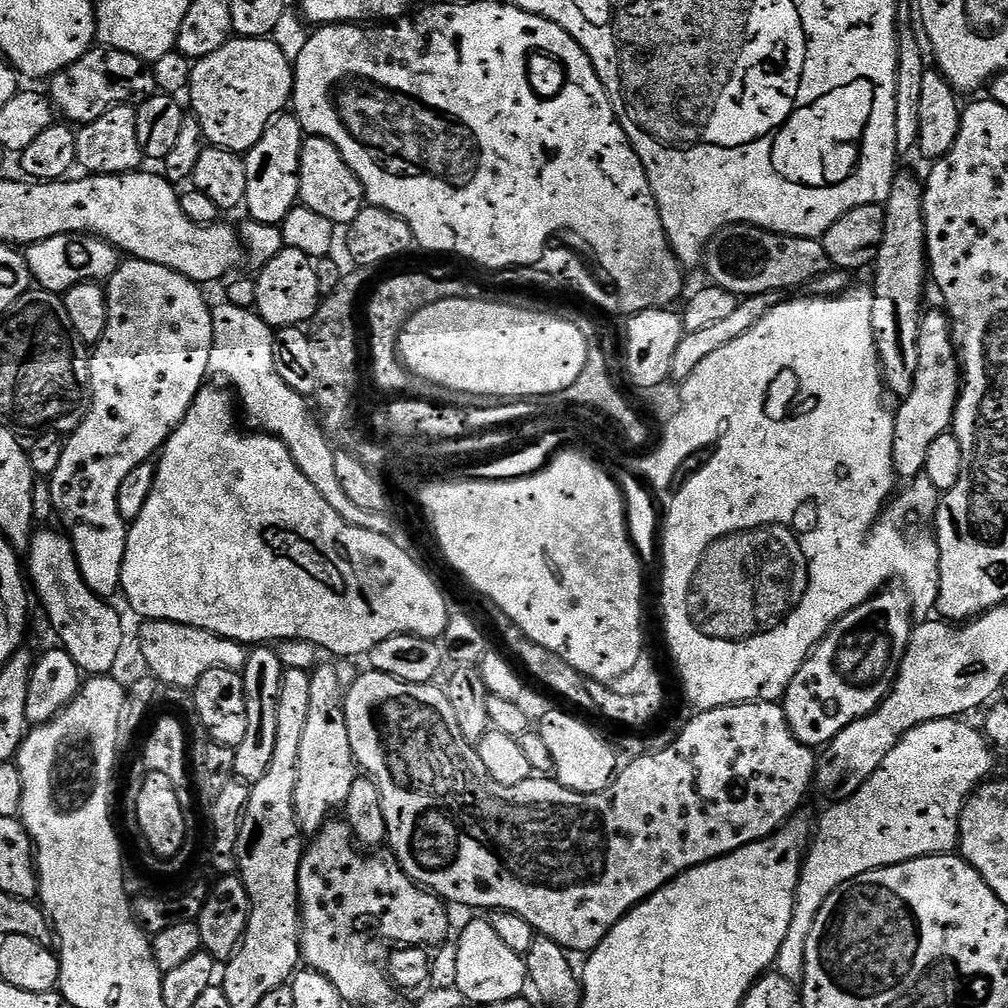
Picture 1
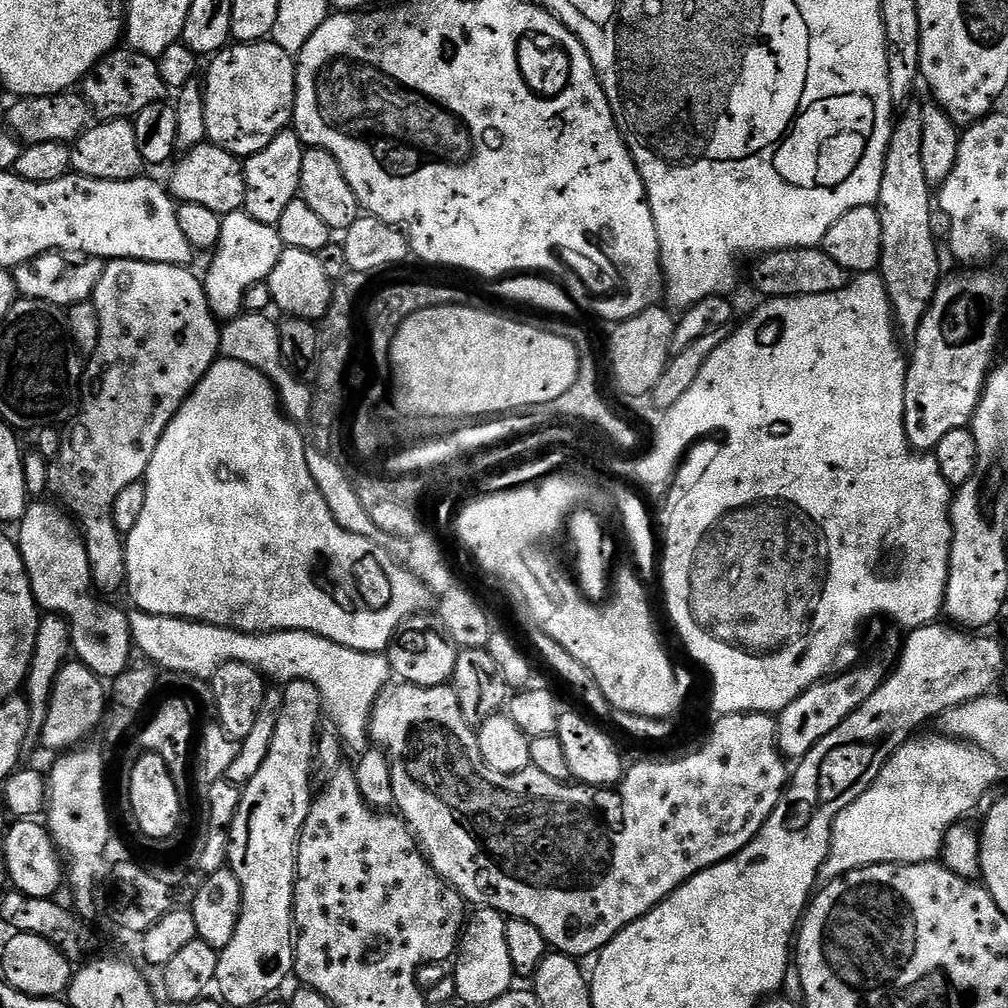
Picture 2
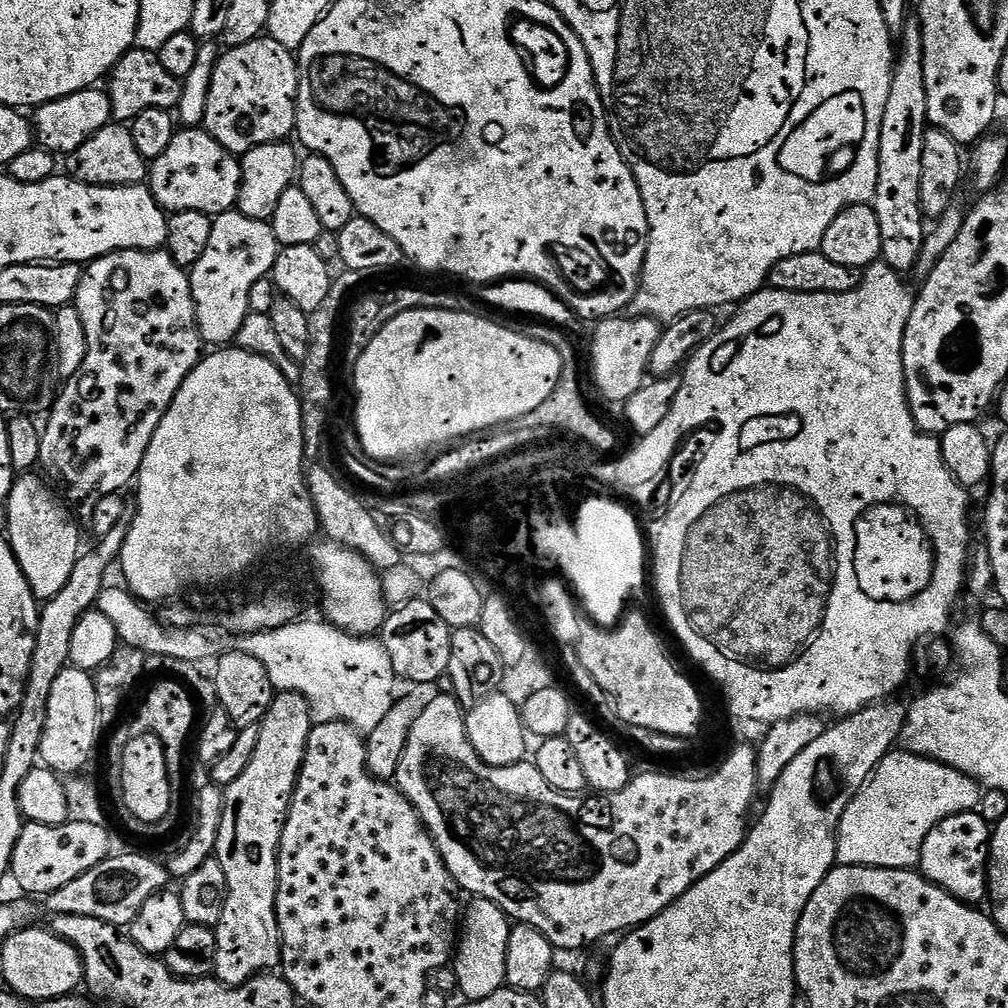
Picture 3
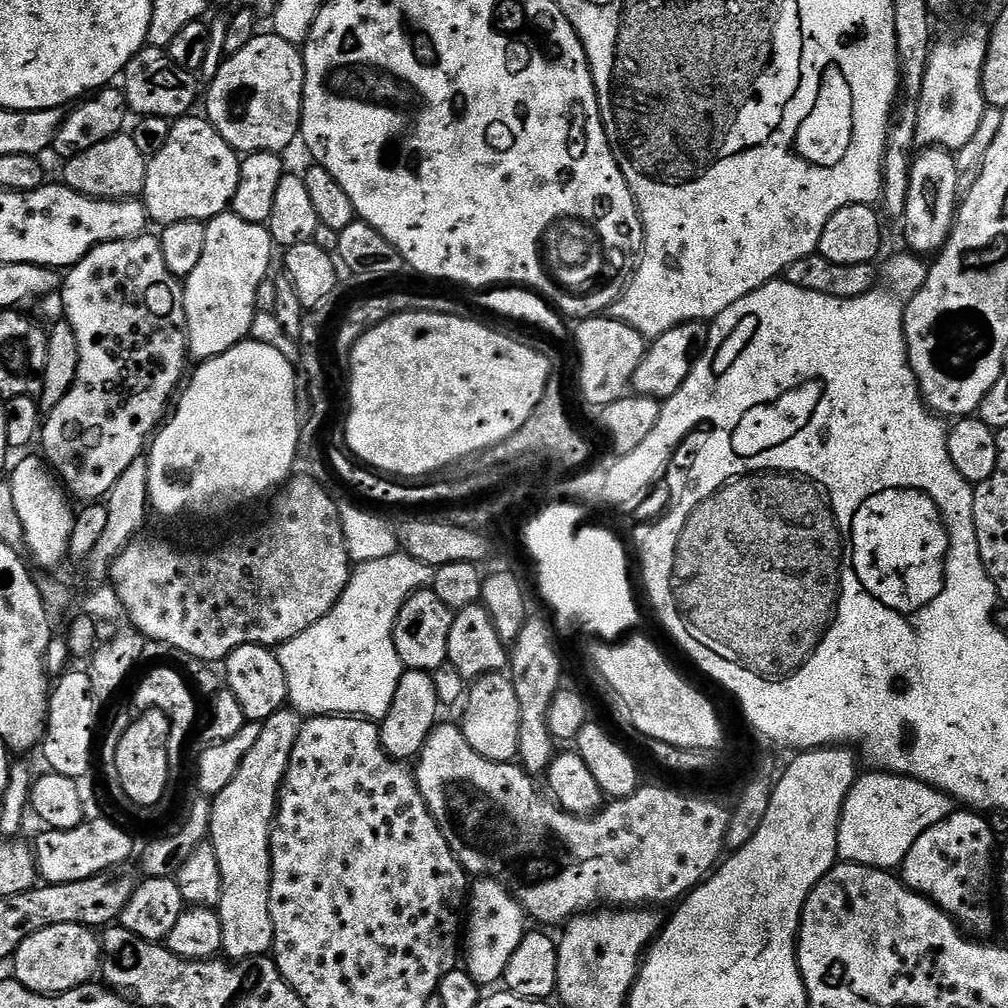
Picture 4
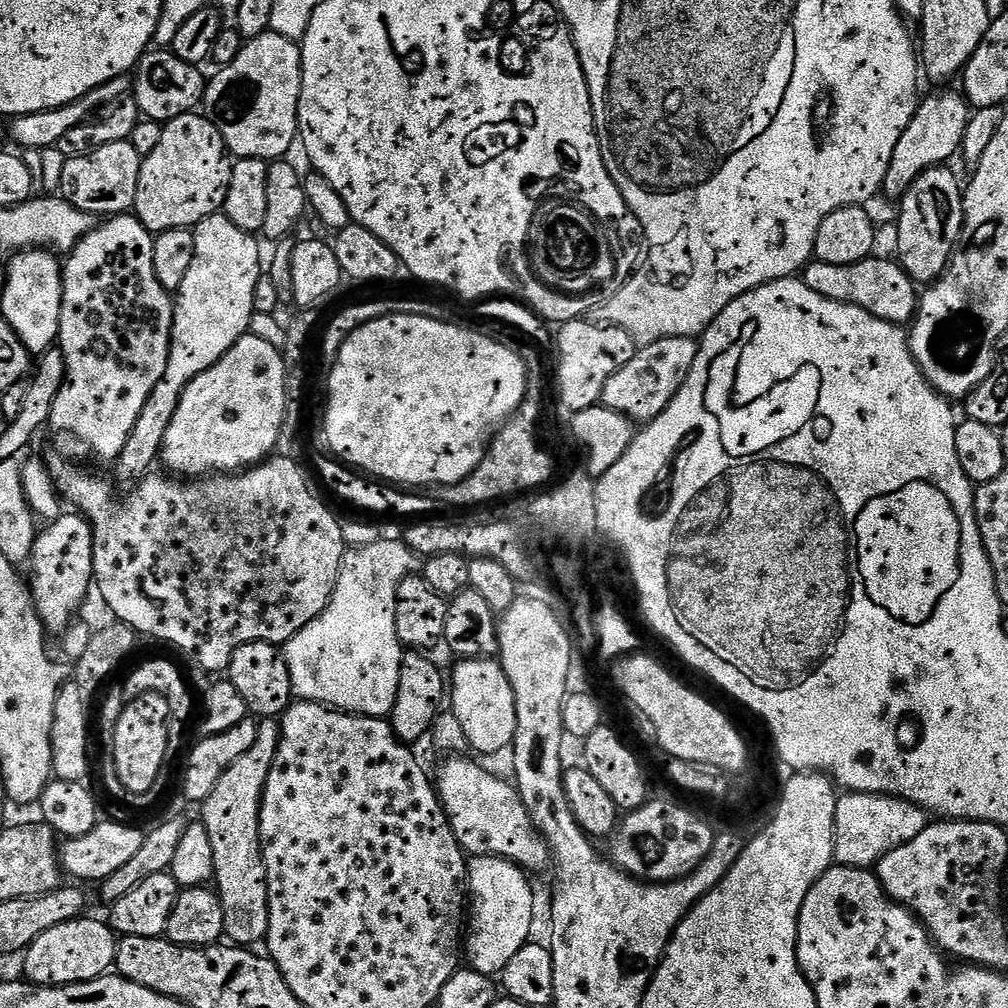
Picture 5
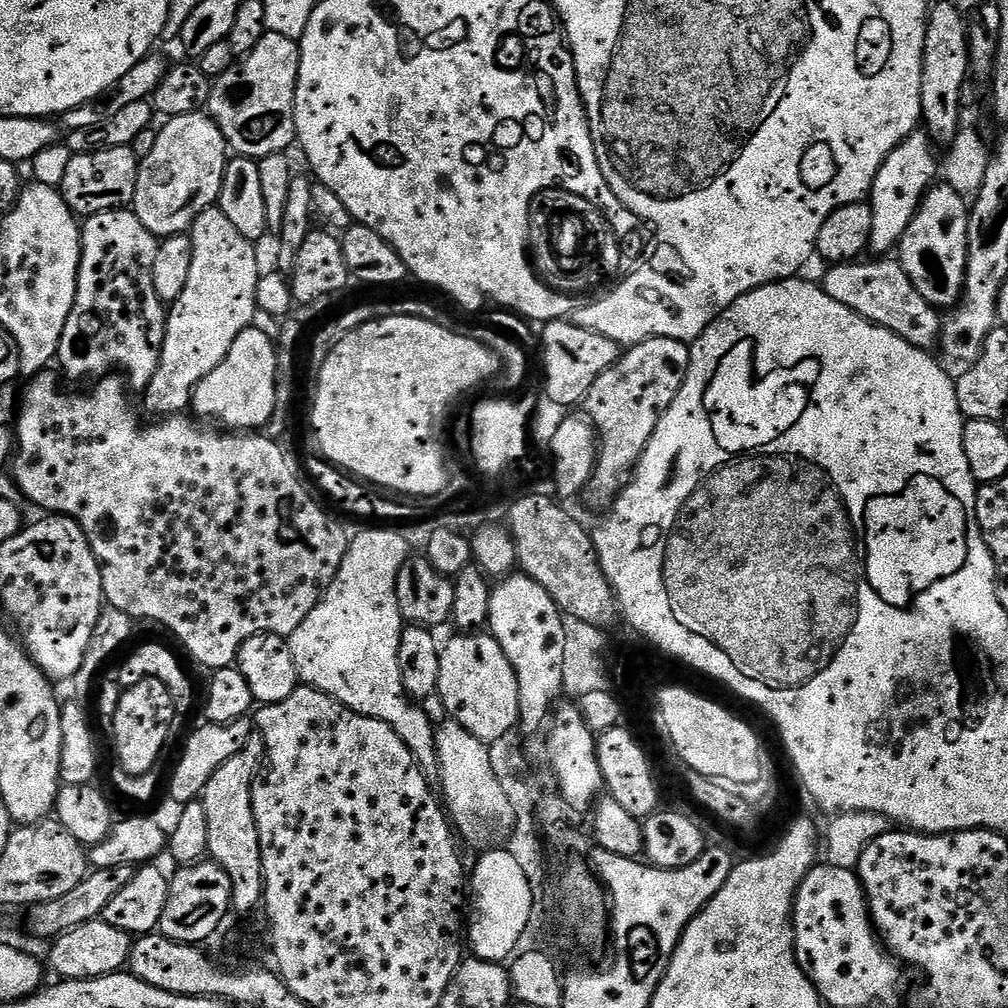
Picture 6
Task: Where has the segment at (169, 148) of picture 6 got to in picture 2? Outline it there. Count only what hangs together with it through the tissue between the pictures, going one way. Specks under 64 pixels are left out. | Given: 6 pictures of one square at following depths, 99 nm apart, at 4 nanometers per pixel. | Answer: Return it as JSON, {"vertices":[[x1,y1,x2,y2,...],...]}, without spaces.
{"vertices":[[205,142,194,150,183,153,175,164,176,169,172,172,170,192,180,204,198,202,198,206,206,206,222,218,243,209,246,194,244,165,237,157,231,156,225,148]]}

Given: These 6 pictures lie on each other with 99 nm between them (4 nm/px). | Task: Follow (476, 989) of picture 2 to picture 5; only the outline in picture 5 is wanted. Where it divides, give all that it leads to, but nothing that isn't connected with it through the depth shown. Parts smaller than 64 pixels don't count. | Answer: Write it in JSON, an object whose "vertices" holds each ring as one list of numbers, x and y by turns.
{"vertices":[[472,856,468,860,466,892,470,897,470,915,466,920,466,964,472,971,499,977,506,962,528,943,534,901,529,881,525,869,503,856]]}

